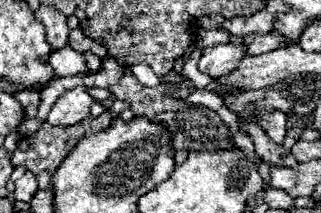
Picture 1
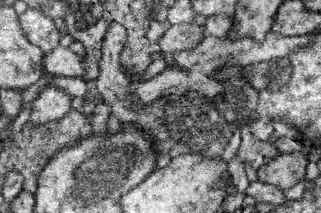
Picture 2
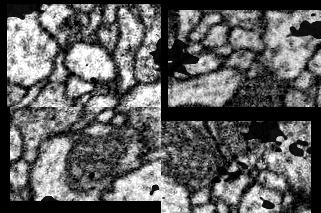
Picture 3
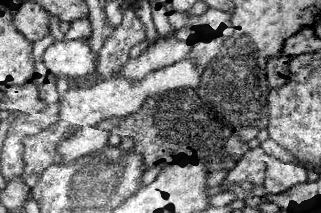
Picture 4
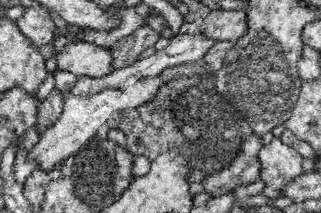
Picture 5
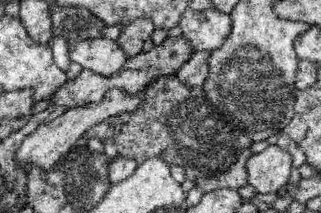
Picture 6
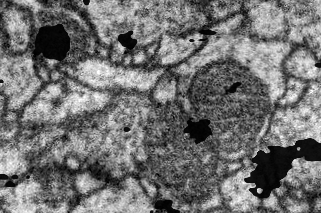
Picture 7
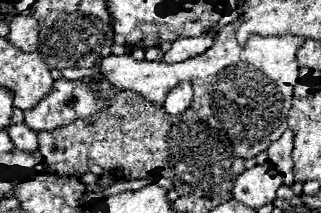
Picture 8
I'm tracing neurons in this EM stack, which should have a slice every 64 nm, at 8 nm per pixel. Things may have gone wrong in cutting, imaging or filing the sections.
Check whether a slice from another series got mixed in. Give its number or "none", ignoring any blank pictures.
none

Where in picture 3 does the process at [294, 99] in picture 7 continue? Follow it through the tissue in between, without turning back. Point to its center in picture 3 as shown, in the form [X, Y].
[297, 102]

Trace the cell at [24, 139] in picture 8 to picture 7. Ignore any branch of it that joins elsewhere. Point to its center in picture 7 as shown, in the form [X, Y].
[6, 132]

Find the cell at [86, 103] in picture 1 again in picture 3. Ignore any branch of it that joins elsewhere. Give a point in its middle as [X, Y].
[51, 102]

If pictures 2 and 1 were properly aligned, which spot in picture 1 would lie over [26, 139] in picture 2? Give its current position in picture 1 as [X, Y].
[40, 139]

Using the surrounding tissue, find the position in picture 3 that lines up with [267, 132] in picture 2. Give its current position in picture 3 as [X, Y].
[254, 161]

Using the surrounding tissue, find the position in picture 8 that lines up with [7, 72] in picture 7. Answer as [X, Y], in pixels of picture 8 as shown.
[19, 68]

